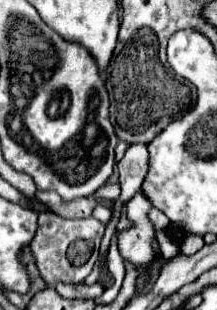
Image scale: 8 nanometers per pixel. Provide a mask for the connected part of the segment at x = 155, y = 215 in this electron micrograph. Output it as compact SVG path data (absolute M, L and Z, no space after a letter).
M152 208L148 217L151 220L155 231L158 229L165 229L170 225L170 221L167 216L158 209Z

